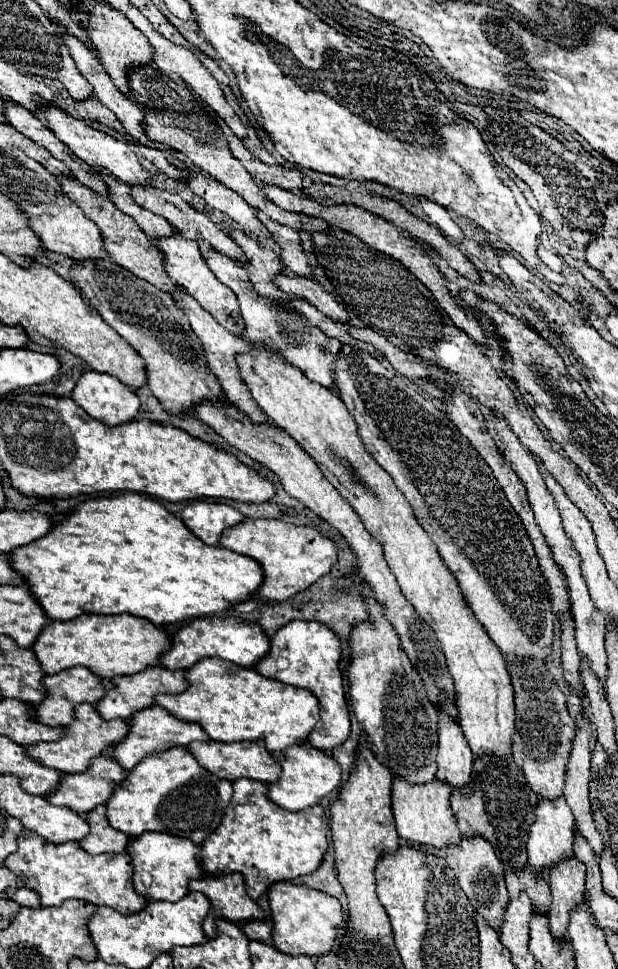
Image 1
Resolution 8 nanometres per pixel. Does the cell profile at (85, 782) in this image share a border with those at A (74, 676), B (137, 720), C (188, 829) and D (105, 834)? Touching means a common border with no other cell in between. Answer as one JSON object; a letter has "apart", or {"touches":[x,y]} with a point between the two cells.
{"A":"apart","B":{"touches":[115,760]},"C":{"touches":[116,786]},"D":{"touches":[93,807]}}

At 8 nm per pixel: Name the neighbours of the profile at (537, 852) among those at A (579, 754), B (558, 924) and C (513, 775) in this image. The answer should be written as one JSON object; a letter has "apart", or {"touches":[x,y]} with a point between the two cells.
{"A":{"touches":[571,811]},"B":{"touches":[557,861]},"C":{"touches":[528,831]}}

